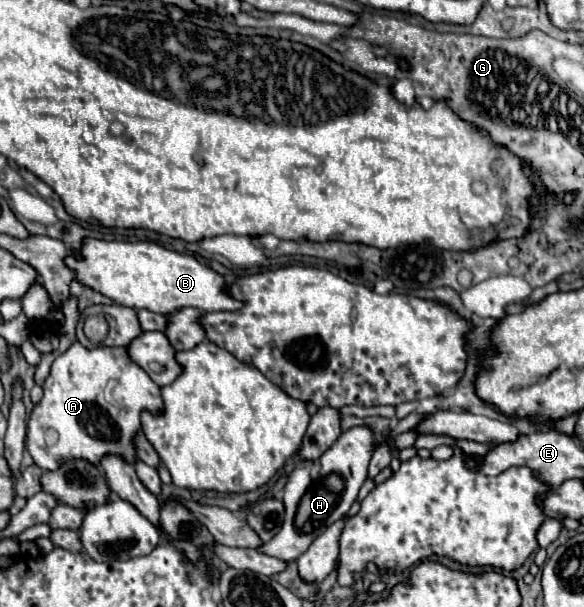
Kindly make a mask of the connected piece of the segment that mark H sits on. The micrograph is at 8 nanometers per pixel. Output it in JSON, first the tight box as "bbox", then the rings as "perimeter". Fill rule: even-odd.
{"bbox":[257,426,373,560],"perimeter":[[[357,426],[339,436],[339,440],[317,460],[301,462],[293,468],[285,486],[285,520],[281,530],[257,550],[281,560],[297,560],[311,542],[321,536],[335,520],[339,520],[357,500],[359,488],[367,478],[367,466],[373,454],[373,432],[367,426]]]}

